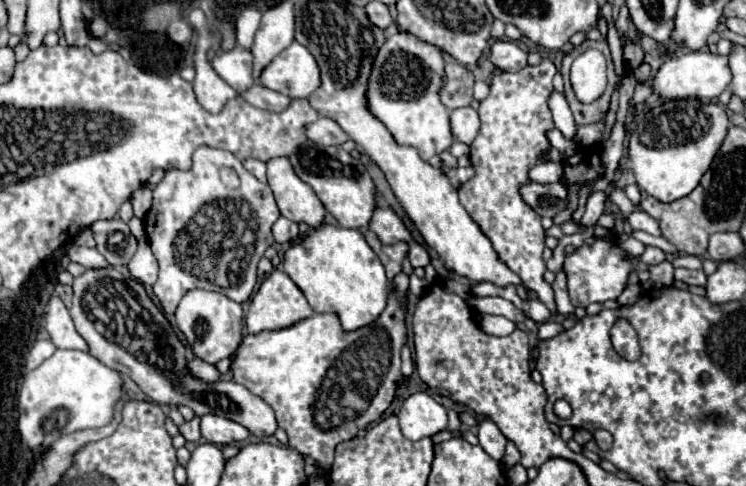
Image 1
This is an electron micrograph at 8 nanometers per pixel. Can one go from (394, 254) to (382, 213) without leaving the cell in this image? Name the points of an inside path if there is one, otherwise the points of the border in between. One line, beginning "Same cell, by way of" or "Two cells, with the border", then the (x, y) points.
Two cells, with the border (369, 231), (373, 231), (377, 235), (377, 238), (383, 244), (391, 245), (396, 244), (400, 241), (405, 241), (408, 242), (412, 247)

